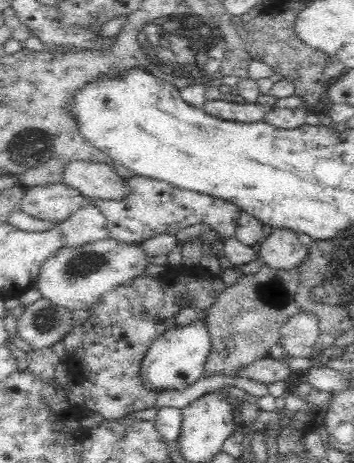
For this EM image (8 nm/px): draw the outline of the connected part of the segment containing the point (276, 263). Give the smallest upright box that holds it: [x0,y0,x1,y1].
[257,227,308,270]

